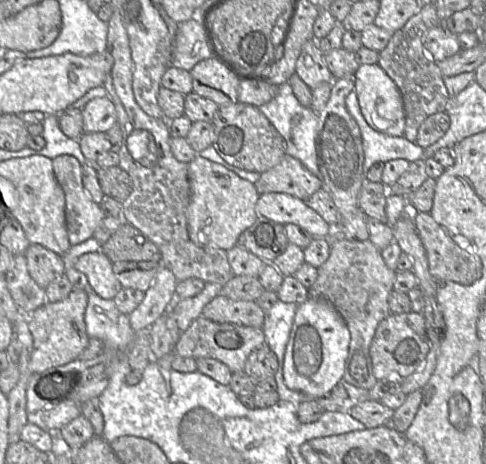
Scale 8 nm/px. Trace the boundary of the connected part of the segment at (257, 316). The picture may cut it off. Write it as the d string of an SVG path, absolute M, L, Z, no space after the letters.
M219 295L203 308L201 316L217 323L261 328L265 311L255 301L234 301Z

